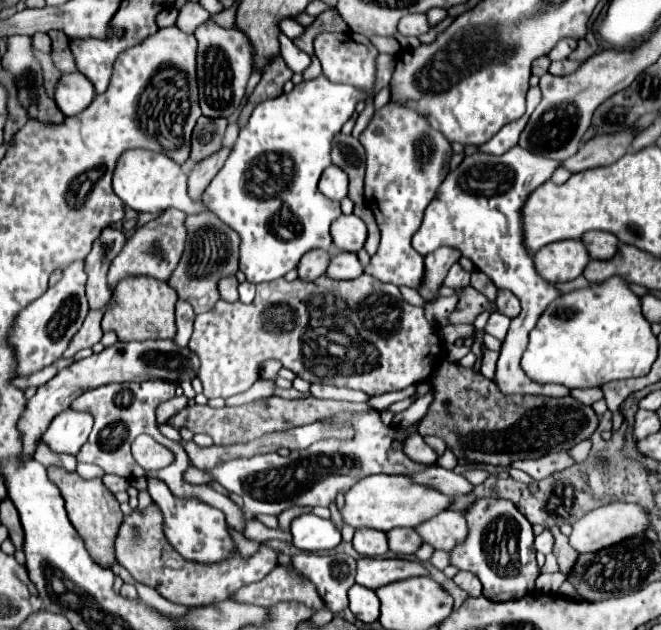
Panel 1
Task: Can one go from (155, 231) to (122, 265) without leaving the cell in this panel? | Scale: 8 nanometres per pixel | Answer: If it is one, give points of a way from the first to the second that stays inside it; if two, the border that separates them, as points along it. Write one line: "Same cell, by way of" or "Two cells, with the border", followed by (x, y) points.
Same cell, by way of (136, 244)

